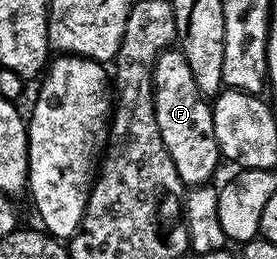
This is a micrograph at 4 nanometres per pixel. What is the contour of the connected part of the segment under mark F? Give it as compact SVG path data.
M182 51L161 52L155 62L151 87L155 91L157 129L161 129L161 141L165 141L169 157L173 157L173 165L177 165L179 180L191 189L210 184L221 164L217 133L213 133L211 103L197 89L197 81L193 81L189 61L185 61Z

